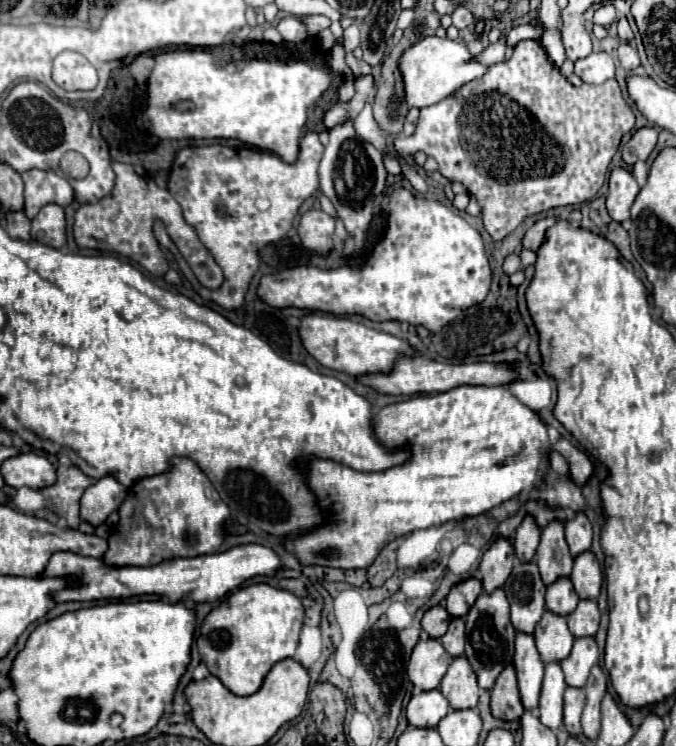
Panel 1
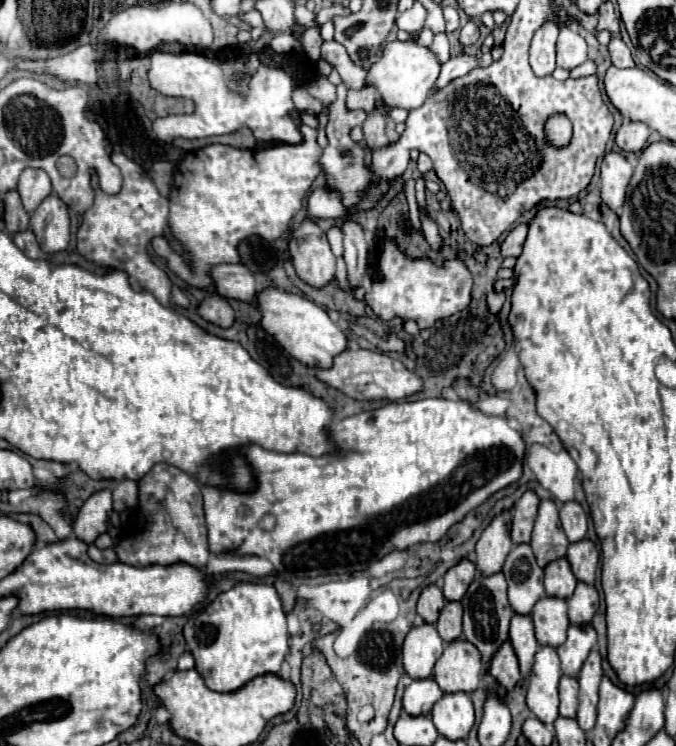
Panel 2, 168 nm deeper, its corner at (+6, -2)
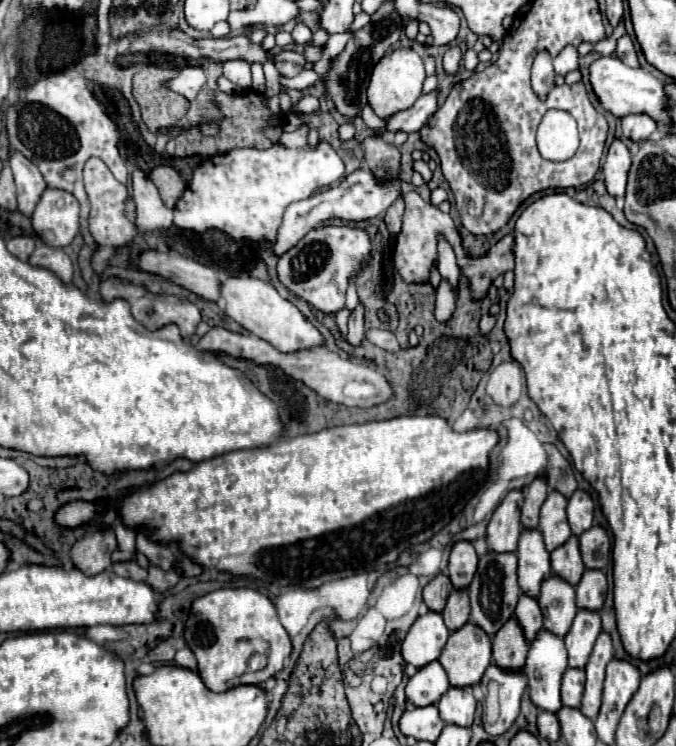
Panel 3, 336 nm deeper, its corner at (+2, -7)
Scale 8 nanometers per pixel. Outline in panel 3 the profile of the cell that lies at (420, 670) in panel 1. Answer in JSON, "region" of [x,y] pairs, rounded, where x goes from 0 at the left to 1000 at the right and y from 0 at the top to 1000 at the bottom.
{"region":[[[632,820],[614,831],[608,845],[602,847],[593,877],[602,890],[614,895],[626,895],[643,887],[658,869],[664,855],[664,845],[658,842],[655,826],[646,820]]]}

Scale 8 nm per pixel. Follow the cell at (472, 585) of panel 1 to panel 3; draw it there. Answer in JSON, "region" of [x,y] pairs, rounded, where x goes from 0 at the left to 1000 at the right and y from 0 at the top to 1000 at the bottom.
{"region":[[[685,724],[670,732],[667,748],[664,748],[664,777],[673,791],[688,791],[697,783],[706,756],[709,756],[709,748],[697,727]]]}

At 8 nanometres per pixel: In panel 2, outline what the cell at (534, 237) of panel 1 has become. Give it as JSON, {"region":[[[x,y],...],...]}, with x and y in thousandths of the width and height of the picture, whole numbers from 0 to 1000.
{"region":[[[768,299],[765,304],[759,304],[753,310],[747,323],[741,326],[741,342],[744,345],[768,345],[777,318],[780,318],[780,299]]]}

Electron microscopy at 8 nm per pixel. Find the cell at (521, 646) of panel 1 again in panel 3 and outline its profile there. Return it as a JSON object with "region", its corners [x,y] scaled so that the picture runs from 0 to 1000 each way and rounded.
{"region":[[[771,796],[771,804],[765,807],[765,818],[762,818],[762,828],[774,845],[774,853],[777,858],[786,863],[794,850],[800,847],[803,842],[803,828],[800,828],[800,818],[797,818],[797,810],[794,804]]]}

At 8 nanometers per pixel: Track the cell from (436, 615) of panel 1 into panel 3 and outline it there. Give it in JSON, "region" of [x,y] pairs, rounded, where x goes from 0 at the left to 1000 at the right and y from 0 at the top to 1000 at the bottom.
{"region":[[[658,769],[643,772],[629,788],[626,788],[626,807],[638,820],[655,820],[658,807],[667,796],[670,786],[664,783],[664,775]]]}

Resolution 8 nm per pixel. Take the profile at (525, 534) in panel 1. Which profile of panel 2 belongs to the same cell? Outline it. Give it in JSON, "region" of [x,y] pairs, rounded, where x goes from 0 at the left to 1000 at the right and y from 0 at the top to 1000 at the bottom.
{"region":[[[777,658],[771,664],[771,669],[759,677],[756,688],[756,723],[762,728],[783,728],[786,725],[786,712],[788,712],[788,701],[794,693],[794,680],[797,680],[797,666],[791,658]]]}

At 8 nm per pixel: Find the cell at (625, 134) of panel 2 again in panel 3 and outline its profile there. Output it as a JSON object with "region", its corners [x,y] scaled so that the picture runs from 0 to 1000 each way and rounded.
{"region":[[[942,153],[942,155],[925,155],[919,172],[922,172],[922,185],[930,185],[936,190],[954,190],[972,174],[972,166],[960,155]]]}

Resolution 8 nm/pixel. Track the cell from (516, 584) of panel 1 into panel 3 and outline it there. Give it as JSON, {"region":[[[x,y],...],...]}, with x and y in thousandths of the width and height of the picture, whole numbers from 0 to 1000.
{"region":[[[797,710],[771,713],[765,748],[768,748],[765,772],[768,772],[771,794],[783,802],[794,802],[803,777],[809,777],[815,772],[812,743],[806,740],[806,729],[800,724]]]}

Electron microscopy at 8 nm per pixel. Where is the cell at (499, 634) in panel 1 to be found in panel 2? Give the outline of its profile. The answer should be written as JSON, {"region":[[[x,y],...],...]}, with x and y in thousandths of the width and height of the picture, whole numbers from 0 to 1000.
{"region":[[[706,765],[706,776],[700,776],[700,782],[694,784],[694,792],[685,798],[682,808],[685,808],[685,816],[688,816],[685,857],[700,862],[712,873],[714,889],[717,889],[717,897],[720,897],[729,875],[741,867],[744,859],[753,857],[753,832],[762,822],[753,814],[753,806],[750,806],[750,782],[747,782],[744,768],[738,765],[735,771],[712,771]]]}

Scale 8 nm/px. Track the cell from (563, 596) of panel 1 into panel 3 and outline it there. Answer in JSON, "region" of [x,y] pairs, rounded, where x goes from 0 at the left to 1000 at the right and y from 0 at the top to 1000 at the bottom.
{"region":[[[845,718],[830,735],[815,740],[815,764],[821,772],[827,772],[830,777],[836,777],[845,786],[857,783],[857,777],[865,767],[865,759],[859,753],[854,718]]]}

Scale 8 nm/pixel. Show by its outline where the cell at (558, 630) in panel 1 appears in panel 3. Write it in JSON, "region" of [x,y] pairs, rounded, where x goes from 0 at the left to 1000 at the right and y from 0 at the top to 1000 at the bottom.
{"region":[[[824,772],[803,780],[794,802],[803,820],[803,842],[827,855],[836,855],[851,828],[851,788]]]}

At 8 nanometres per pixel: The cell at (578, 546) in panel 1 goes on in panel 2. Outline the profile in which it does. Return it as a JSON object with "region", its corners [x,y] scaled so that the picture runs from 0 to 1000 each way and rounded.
{"region":[[[854,672],[836,674],[827,685],[827,693],[830,693],[830,701],[833,701],[836,717],[845,728],[859,725],[865,720],[865,714],[868,714],[868,690],[865,690],[862,680]]]}

